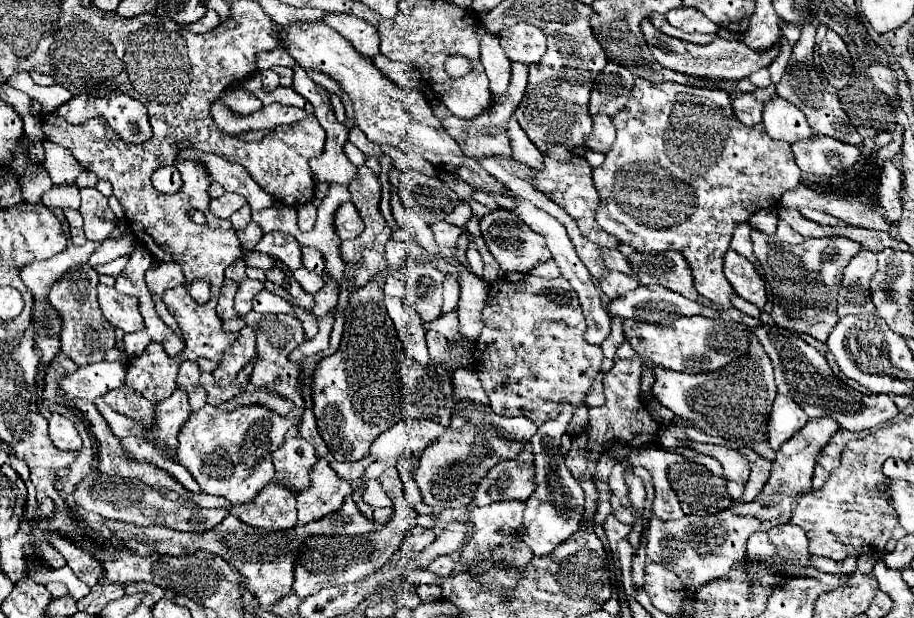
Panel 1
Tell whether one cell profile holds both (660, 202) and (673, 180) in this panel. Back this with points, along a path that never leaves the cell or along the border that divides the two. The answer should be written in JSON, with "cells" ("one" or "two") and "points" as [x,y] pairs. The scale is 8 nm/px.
{"cells":"one","points":[[667,193]]}

